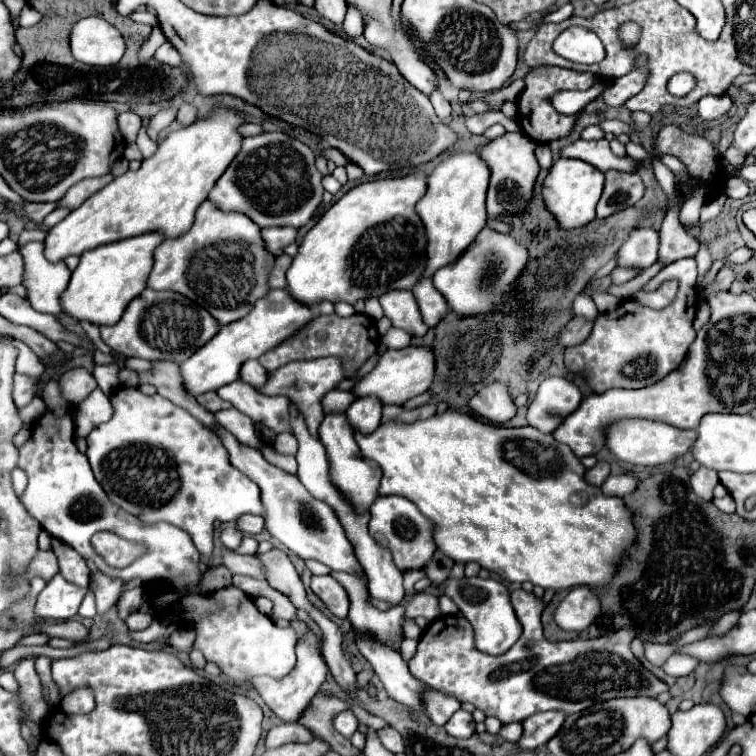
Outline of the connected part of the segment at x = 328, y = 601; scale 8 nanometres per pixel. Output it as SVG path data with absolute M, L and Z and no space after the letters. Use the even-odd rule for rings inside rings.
M313 576L311 590L325 602L325 606L331 610L333 616L347 618L347 610L349 610L347 592L333 576Z

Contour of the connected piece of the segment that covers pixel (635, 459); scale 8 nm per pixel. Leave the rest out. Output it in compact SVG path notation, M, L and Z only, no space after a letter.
M621 420L611 426L611 432L607 434L607 448L623 462L659 466L681 458L693 446L693 440L697 440L695 430L679 430L653 420Z

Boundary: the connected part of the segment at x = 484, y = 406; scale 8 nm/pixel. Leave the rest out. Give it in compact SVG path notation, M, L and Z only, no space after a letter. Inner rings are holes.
M489 384L489 388L481 390L477 396L469 400L469 408L475 416L483 418L489 424L501 426L507 420L511 420L517 412L513 398L509 396L507 388L503 384Z

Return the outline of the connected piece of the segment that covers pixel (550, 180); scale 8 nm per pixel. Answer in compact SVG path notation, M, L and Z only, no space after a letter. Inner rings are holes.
M559 158L541 186L541 196L547 212L557 220L561 228L581 228L595 218L595 206L603 188L603 172L583 160Z

